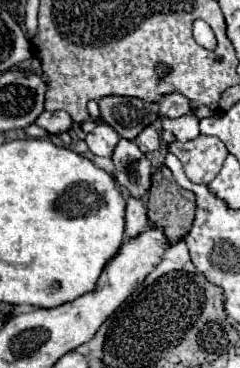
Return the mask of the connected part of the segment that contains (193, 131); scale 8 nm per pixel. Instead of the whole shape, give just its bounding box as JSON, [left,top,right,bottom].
[162,116,200,142]

